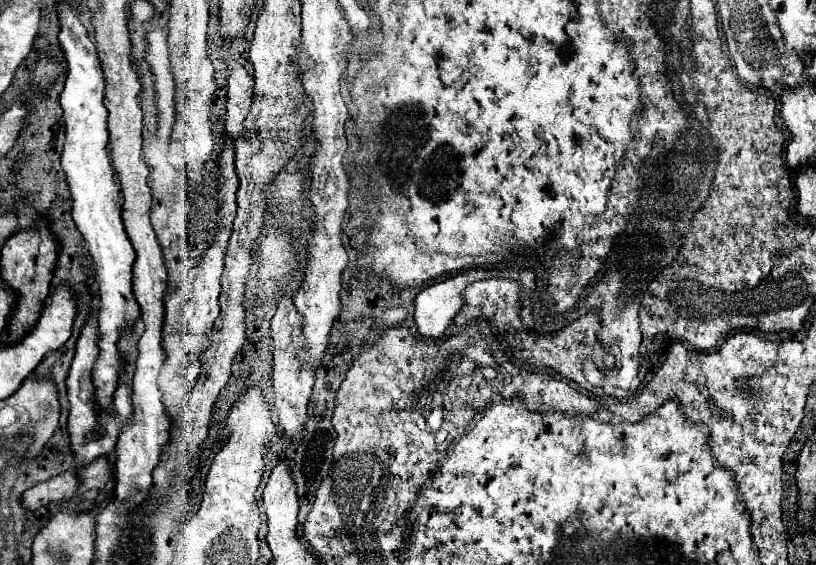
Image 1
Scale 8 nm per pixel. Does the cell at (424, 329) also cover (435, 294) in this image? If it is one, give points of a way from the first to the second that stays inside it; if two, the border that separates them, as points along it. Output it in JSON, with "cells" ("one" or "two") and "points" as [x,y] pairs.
{"cells":"one","points":[[423,321]]}

